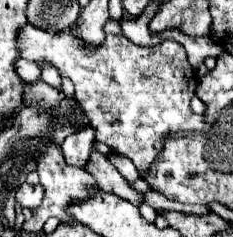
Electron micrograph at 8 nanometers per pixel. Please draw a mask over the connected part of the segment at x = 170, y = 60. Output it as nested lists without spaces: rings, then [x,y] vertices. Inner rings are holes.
[[[32,23],[24,25],[20,29],[20,55],[24,59],[30,59],[38,63],[40,59],[50,61],[60,69],[62,75],[70,77],[76,85],[76,99],[86,111],[86,117],[90,119],[90,125],[96,129],[96,141],[106,143],[114,153],[128,157],[138,171],[148,169],[148,165],[158,157],[160,149],[164,147],[164,137],[168,133],[176,131],[198,131],[204,127],[204,115],[196,115],[190,109],[190,99],[196,91],[196,71],[186,59],[186,51],[176,41],[162,41],[154,47],[142,47],[128,41],[124,35],[106,35],[104,45],[100,49],[92,49],[92,53],[84,53],[80,45],[82,41],[76,41],[72,33],[48,33]]]

